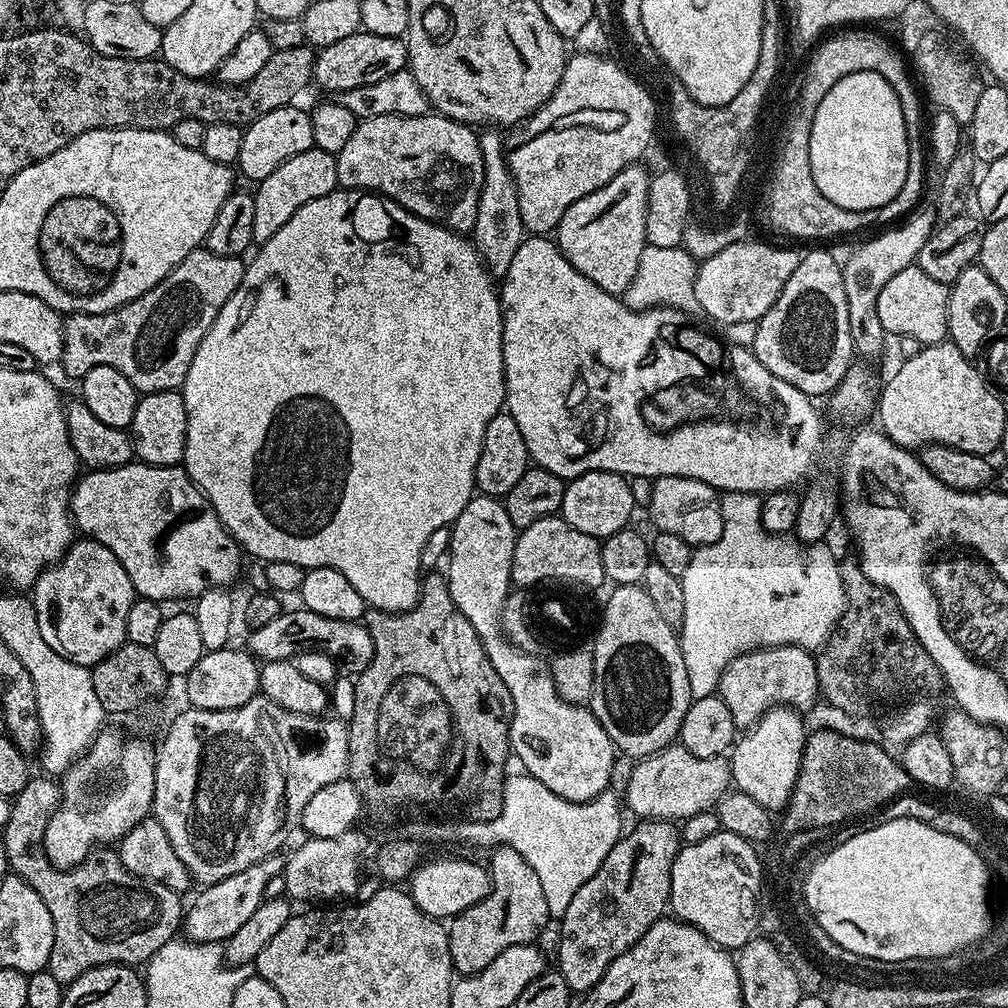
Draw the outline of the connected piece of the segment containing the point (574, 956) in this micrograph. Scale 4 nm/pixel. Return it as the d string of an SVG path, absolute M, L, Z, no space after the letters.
M653 819L640 820L637 825L633 832L628 830L623 833L594 876L570 899L564 917L559 921L560 941L556 944L555 967L562 978L566 978L566 986L573 994L590 991L602 974L610 970L610 962L626 954L626 950L630 950L630 946L634 946L634 942L638 942L638 938L642 938L642 934L646 934L646 930L650 930L650 926L654 926L654 922L669 911L670 870L682 847L677 825L671 820Z

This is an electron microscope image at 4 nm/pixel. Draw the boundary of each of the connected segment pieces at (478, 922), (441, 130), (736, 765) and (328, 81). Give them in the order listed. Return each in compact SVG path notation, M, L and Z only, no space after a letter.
M507 846L493 847L490 853L492 857L486 860L492 883L490 894L447 925L452 966L460 976L486 970L486 966L510 946L533 943L535 936L550 923L542 883L530 863Z
M439 114L366 118L357 123L354 134L350 134L346 146L335 153L335 158L336 182L341 189L387 196L395 204L401 204L408 212L432 224L441 224L452 232L471 233L474 218L478 218L478 194L482 190L482 150L479 135L469 125Z
M787 706L770 708L754 725L737 739L730 749L732 782L735 791L750 794L758 806L773 814L784 810L795 788L802 762L806 737L804 720L799 711Z
M361 30L350 34L350 38L342 38L339 42L334 42L334 46L319 49L316 52L316 65L312 71L312 78L315 87L339 94L346 90L354 90L358 86L370 86L370 82L378 82L390 74L398 74L398 70L407 67L407 39L370 34Z

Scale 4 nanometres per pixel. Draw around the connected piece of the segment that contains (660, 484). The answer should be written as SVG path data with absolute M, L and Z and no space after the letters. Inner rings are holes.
M657 476L652 481L652 493L646 505L653 529L666 534L678 534L687 544L703 546L713 544L722 538L721 493L706 482L694 478Z

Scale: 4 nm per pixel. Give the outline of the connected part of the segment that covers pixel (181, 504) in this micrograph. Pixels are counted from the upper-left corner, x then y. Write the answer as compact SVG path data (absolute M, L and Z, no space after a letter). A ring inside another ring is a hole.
M133 462L120 468L88 470L77 479L70 501L72 522L85 537L102 542L122 562L137 597L145 600L197 598L211 588L231 586L242 576L242 549L224 528L212 503L180 466L154 466Z

